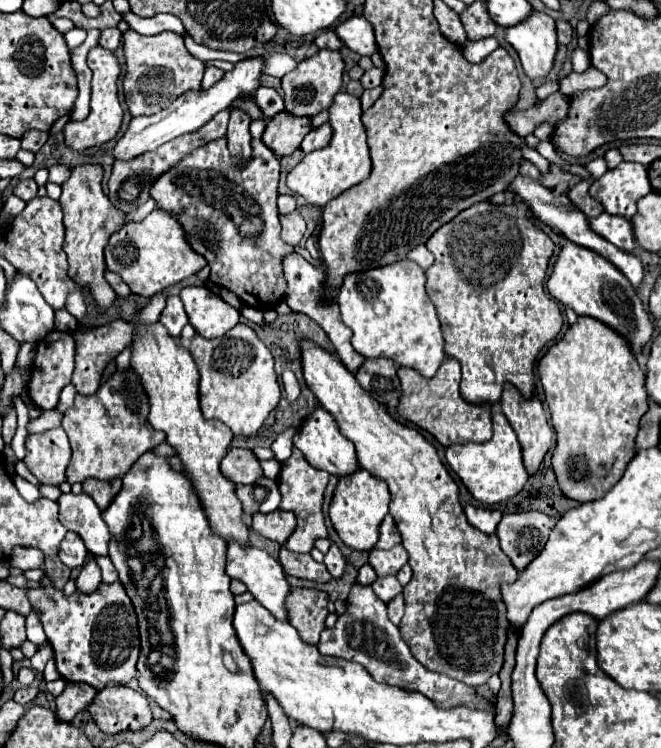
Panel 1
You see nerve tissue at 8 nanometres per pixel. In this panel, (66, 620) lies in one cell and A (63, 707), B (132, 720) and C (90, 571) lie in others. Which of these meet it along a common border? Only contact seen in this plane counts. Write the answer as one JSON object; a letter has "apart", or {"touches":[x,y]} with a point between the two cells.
{"A":{"touches":[83,682]},"B":{"touches":[112,682]},"C":{"touches":[89,592]}}

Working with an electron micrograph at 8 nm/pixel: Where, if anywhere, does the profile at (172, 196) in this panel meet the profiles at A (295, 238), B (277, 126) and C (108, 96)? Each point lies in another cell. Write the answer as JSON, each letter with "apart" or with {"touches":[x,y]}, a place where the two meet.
{"A":{"touches":[280,235]},"B":{"touches":[270,149]},"C":"apart"}

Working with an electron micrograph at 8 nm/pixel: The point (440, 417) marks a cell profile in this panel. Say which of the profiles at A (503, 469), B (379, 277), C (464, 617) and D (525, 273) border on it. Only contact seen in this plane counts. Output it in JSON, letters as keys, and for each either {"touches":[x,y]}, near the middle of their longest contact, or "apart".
{"A":{"touches":[478,442]},"B":{"touches":[423,374]},"C":{"touches":[413,425]},"D":{"touches":[459,385]}}

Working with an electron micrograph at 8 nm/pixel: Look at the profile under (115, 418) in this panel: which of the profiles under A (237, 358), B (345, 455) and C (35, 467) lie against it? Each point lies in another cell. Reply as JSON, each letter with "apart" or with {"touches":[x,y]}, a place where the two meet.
{"A":"apart","B":"apart","C":{"touches":[70,448]}}

